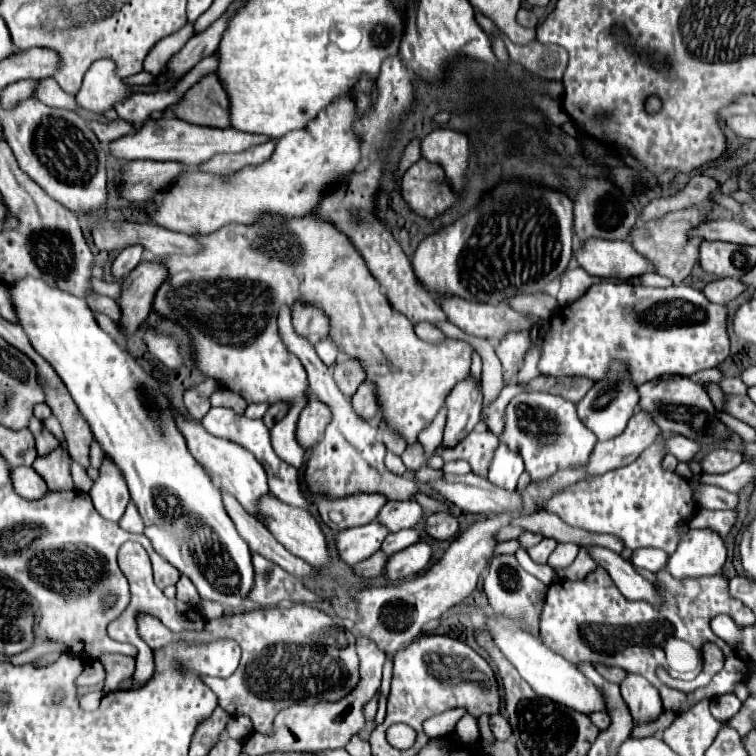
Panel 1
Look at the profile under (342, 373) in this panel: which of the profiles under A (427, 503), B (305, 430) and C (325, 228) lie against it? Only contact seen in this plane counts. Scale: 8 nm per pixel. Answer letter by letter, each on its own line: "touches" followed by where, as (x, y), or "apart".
A: apart
B: apart
C: touches (357, 361)

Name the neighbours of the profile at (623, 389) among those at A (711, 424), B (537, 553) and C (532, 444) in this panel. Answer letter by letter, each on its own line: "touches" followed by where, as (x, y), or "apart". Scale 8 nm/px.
A: touches (639, 397)
B: apart
C: touches (583, 422)

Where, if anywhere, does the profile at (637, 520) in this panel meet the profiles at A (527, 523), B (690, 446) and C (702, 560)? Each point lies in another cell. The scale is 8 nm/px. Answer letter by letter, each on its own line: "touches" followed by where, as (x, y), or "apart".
A: touches (575, 527)
B: touches (666, 445)
C: touches (676, 547)

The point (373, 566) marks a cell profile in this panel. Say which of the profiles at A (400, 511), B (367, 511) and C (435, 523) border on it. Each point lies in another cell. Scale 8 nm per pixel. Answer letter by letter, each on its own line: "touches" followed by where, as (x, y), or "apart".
A: apart
B: apart
C: apart

